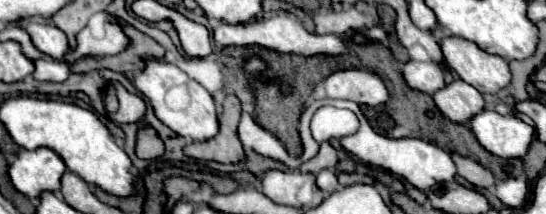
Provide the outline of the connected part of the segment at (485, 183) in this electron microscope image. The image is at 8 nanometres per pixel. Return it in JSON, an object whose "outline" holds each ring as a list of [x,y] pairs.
{"outline":[[[450,153],[452,161],[456,161],[456,169],[458,175],[462,175],[468,183],[472,183],[478,189],[490,189],[496,183],[496,177],[492,175],[490,169],[486,169],[482,163],[470,159],[470,157],[462,157],[458,153]]]}

